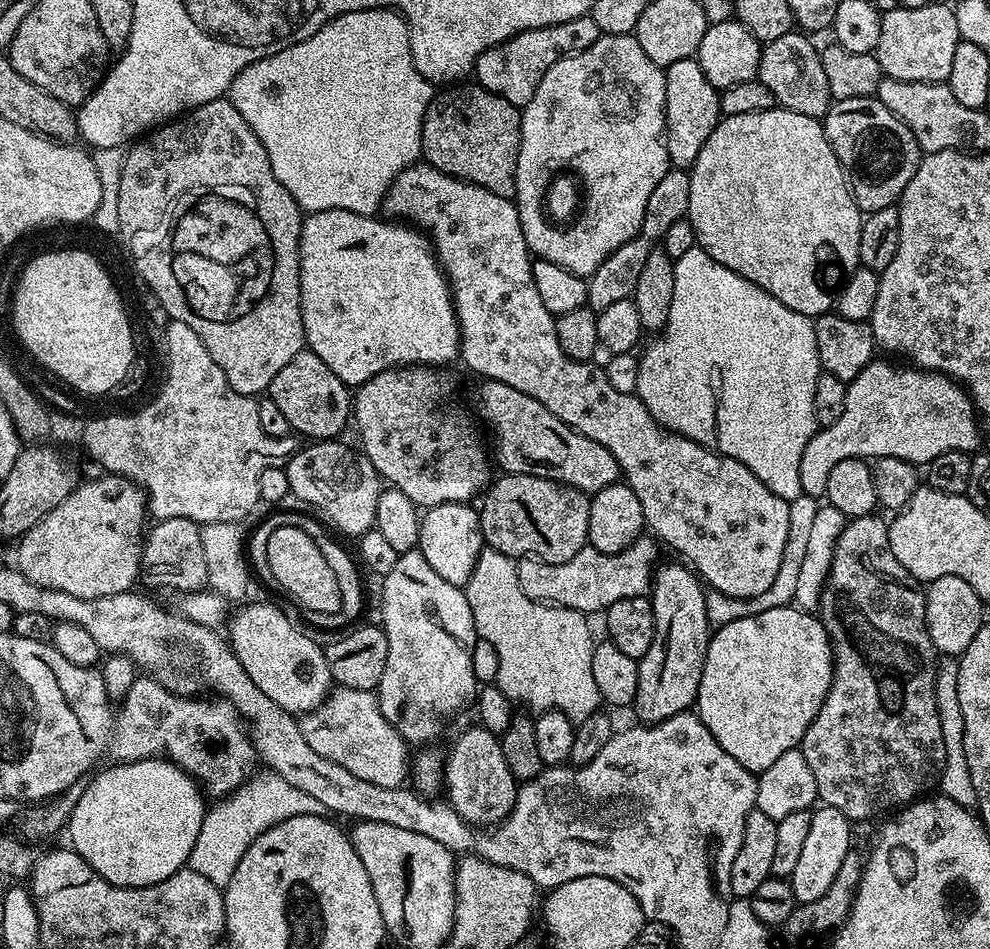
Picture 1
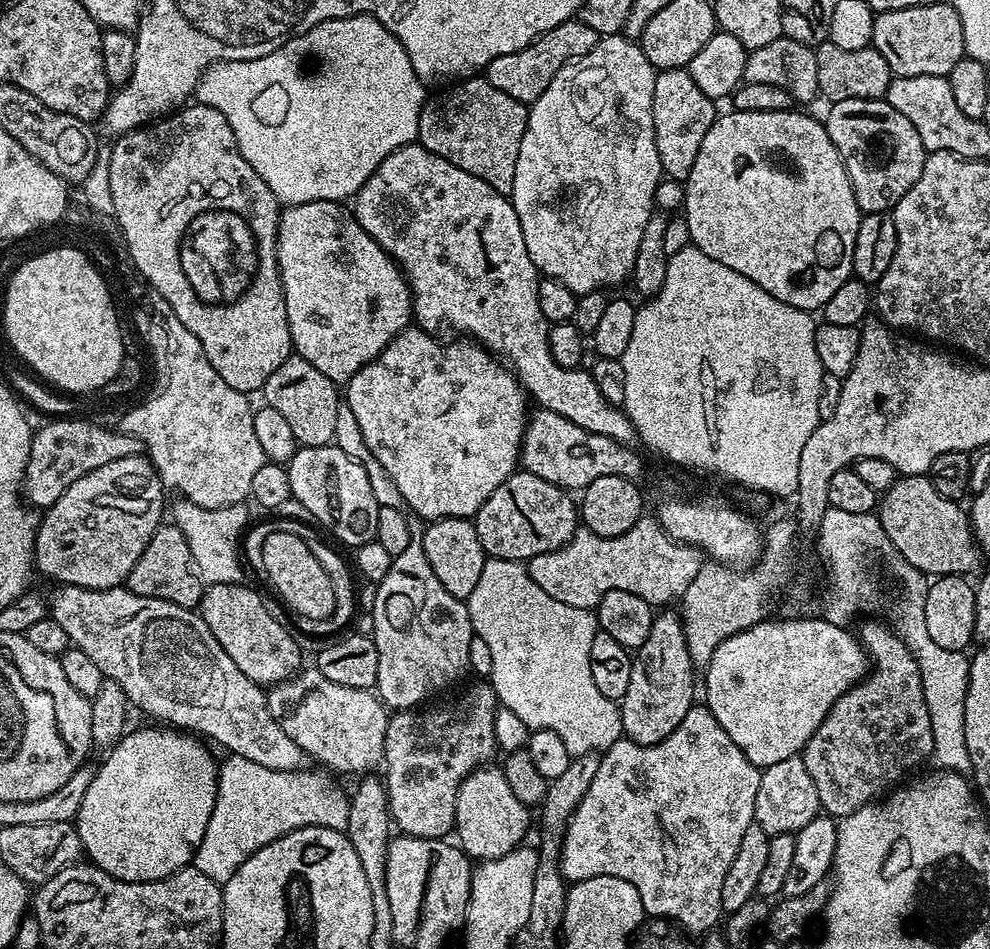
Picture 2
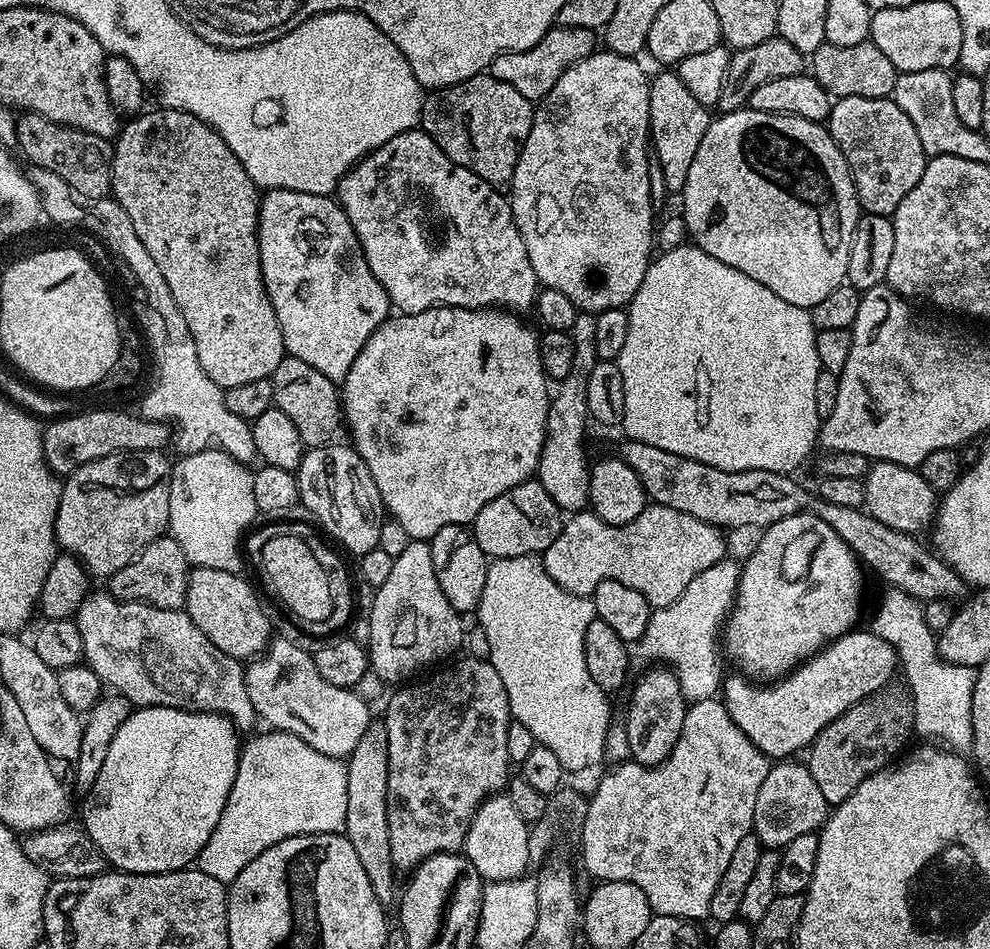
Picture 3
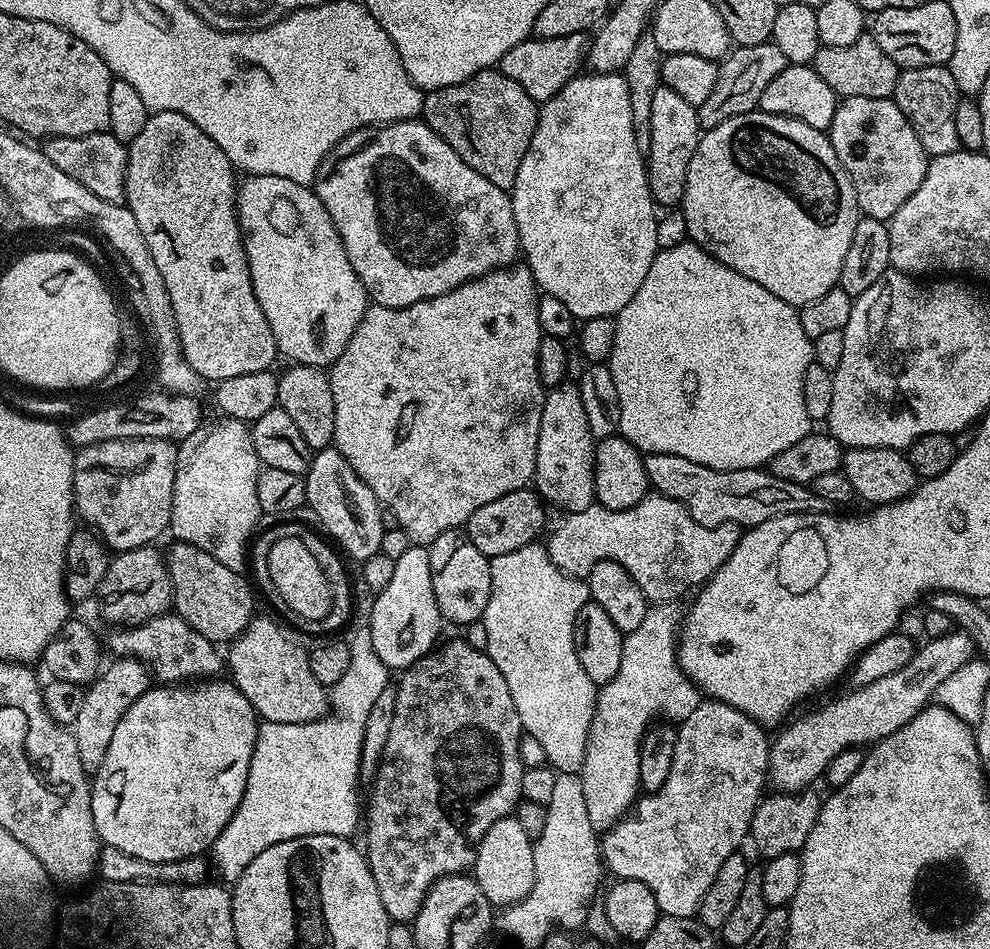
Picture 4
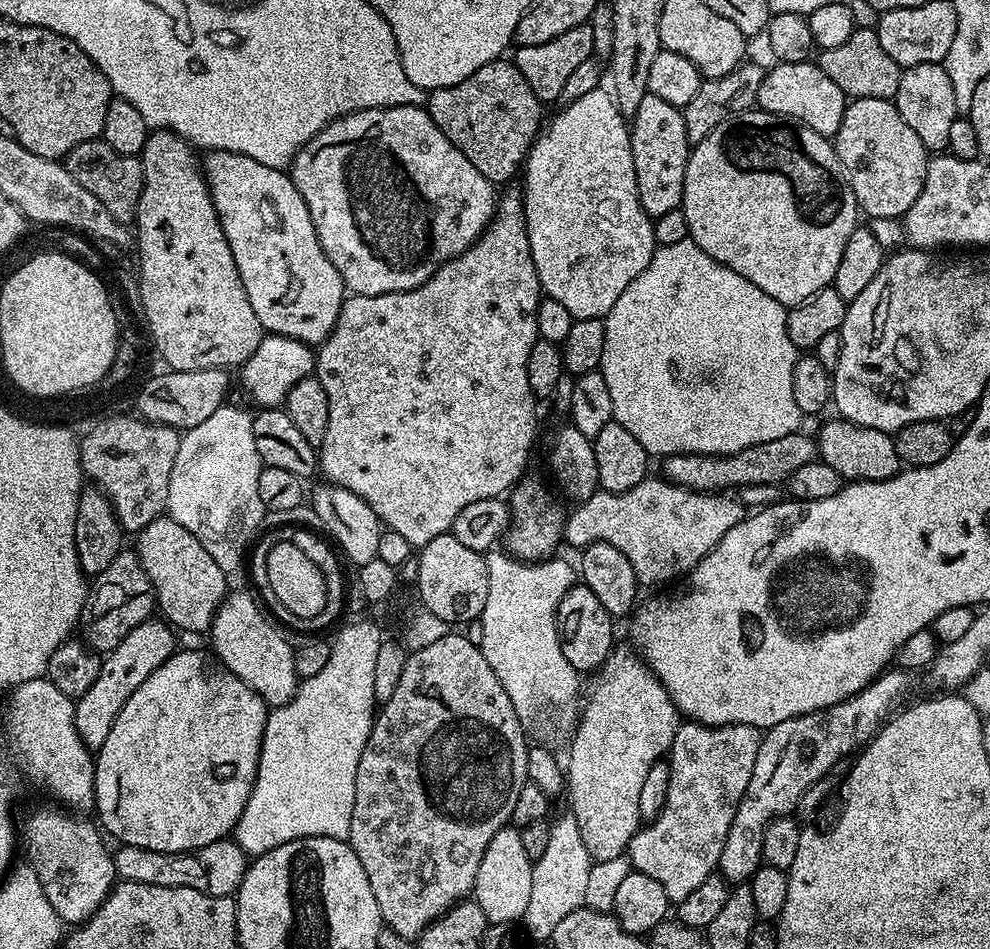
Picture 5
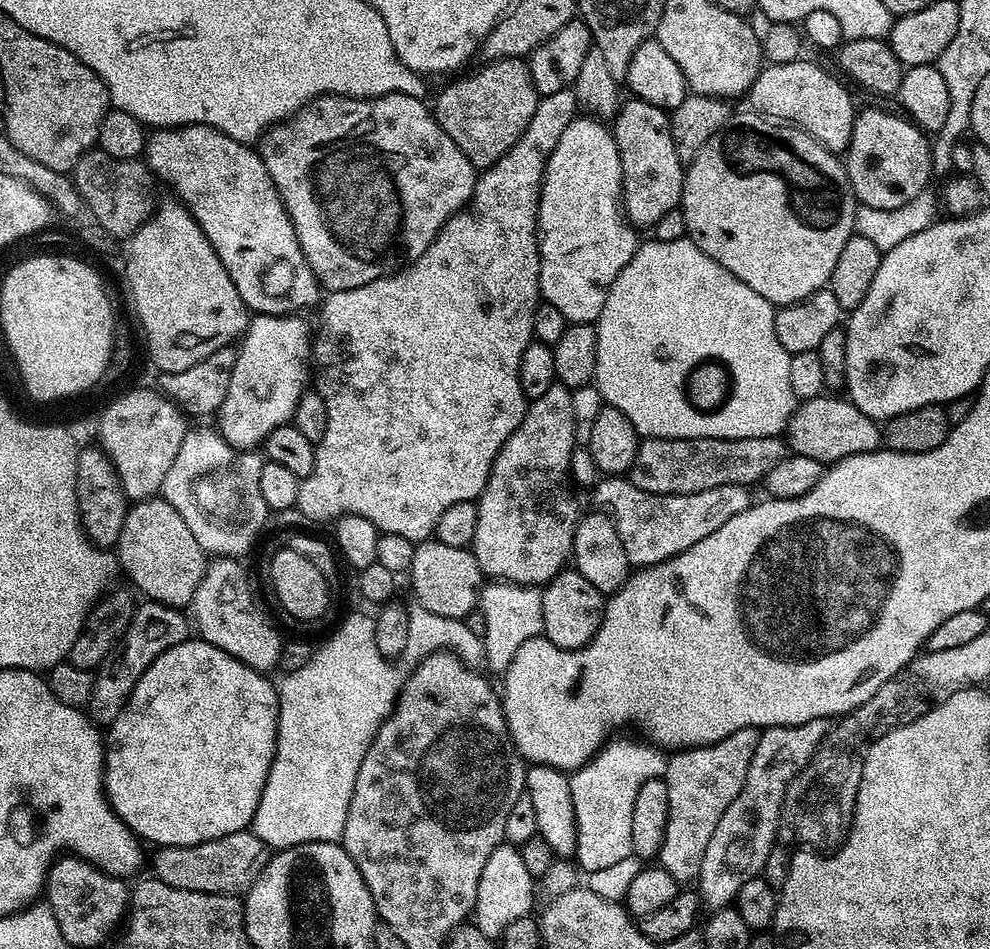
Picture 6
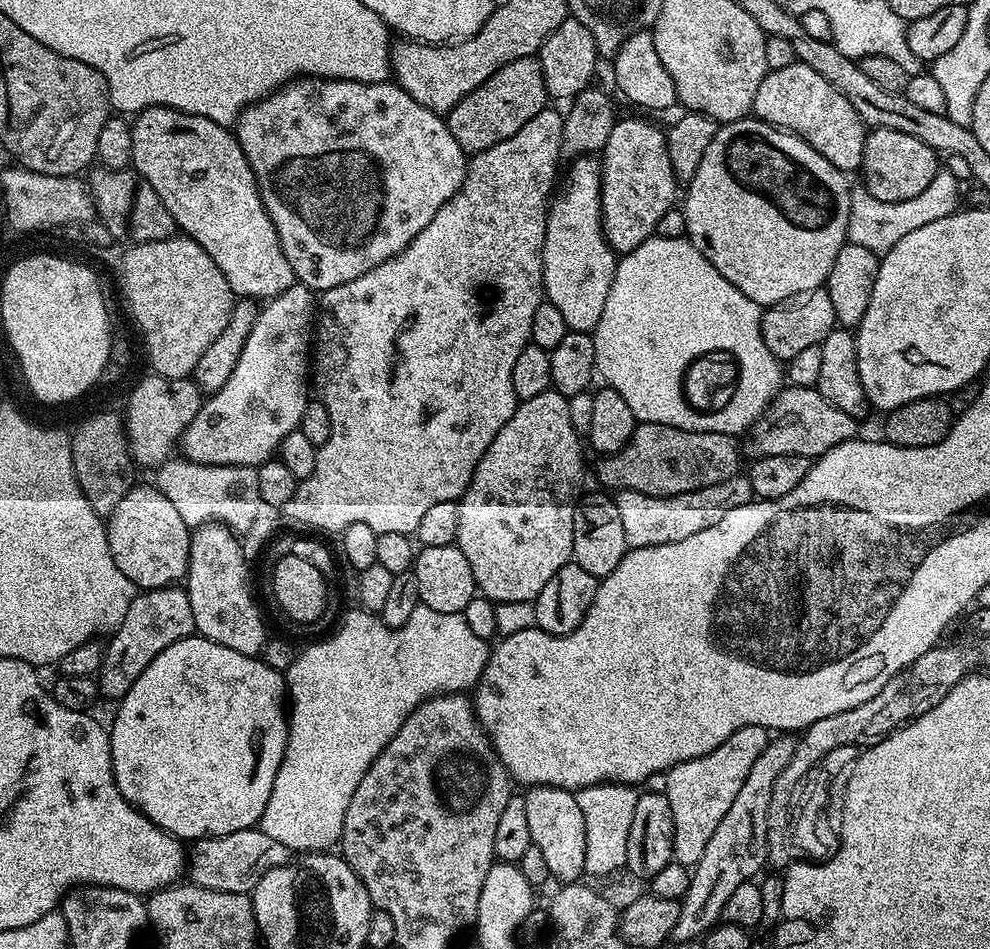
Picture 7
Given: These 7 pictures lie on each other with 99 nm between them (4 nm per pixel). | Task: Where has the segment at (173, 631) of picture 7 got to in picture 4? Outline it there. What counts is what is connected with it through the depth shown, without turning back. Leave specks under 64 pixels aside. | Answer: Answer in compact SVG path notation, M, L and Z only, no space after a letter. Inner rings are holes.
M116 658L113 664L103 669L100 675L84 688L82 707L78 709L78 718L70 726L74 746L78 746L78 759L81 760L84 771L89 774L102 766L106 758L106 750L114 738L114 730L118 722L122 722L122 714L142 698L142 694L150 687L150 669L147 664L141 664L131 658Z

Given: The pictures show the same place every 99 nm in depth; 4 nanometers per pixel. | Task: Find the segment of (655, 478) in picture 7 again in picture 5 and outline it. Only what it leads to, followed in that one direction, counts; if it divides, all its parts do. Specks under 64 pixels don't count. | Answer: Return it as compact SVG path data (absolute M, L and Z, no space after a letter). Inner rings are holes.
M801 430L794 434L786 434L786 438L774 438L774 442L762 442L758 446L750 446L741 452L729 456L699 456L698 454L674 454L663 457L663 479L671 484L688 488L692 492L710 492L717 490L741 490L746 487L763 484L783 485L794 474L806 466L808 462L818 459L818 444Z

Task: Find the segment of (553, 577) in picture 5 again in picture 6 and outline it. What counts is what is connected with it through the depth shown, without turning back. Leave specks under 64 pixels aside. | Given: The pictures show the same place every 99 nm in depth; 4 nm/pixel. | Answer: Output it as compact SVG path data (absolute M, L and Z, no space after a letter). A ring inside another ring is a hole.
M488 582L480 589L479 611L486 620L484 638L484 659L487 667L492 667L496 674L502 674L510 666L518 646L530 638L541 635L542 626L542 591L530 584L510 584L507 582Z

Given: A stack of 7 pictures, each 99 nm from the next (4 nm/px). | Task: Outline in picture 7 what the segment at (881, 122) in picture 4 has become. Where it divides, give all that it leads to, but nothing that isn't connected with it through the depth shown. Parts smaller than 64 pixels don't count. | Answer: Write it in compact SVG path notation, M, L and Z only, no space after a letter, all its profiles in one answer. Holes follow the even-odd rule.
M871 129L859 167L859 171L864 172L862 187L874 194L874 198L882 198L882 202L906 202L906 198L922 194L922 190L934 182L934 174L938 170L936 160L938 153L930 150L926 142L910 138L910 134L902 134L902 130Z

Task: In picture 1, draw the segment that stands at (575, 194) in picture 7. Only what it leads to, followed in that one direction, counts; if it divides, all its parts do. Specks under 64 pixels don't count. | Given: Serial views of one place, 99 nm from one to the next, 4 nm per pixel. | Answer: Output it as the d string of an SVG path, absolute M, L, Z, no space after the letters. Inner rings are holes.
M601 34L594 46L563 56L546 70L546 74L542 74L534 98L522 108L514 197L522 234L533 257L554 262L554 266L562 266L562 270L570 270L570 274L587 278L606 262L606 258L610 258L612 251L635 239L643 225L647 199L670 169L664 141L665 106L664 69L642 54L642 46L638 46L632 34ZM560 164L580 168L580 172L584 172L584 184L588 184L588 212L572 232L552 232L552 228L547 228L544 220L540 220L540 188L544 188L544 180L548 180L548 172L560 168Z

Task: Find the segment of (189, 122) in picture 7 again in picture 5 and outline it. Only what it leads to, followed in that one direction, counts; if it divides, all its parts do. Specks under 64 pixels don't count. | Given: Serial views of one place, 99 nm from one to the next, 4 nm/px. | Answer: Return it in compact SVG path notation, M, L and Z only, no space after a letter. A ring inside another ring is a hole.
M209 151L202 167L234 254L234 266L242 274L246 298L250 298L250 307L258 314L265 333L294 338L309 346L323 344L338 322L346 289L334 262L326 258L318 242L310 210L306 210L291 175L237 152Z

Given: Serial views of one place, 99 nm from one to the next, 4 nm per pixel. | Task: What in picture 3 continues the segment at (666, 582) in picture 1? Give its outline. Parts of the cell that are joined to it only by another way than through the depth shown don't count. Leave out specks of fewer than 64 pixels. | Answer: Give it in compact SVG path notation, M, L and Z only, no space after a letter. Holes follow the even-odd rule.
M652 666L636 680L632 697L628 700L628 713L622 720L626 730L628 755L635 763L656 768L674 750L678 734L682 734L682 722L686 711L686 701L675 672L668 666Z

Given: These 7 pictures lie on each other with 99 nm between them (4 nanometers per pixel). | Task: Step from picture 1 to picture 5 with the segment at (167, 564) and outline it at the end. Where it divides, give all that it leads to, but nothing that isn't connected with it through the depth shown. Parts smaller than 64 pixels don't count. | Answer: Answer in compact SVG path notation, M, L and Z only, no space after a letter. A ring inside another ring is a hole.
M125 550L91 581L78 632L83 643L93 652L107 654L118 646L118 642L122 642L122 638L126 638L126 634L130 634L130 630L134 630L134 626L149 619L156 611L156 595L146 570L140 565L139 556L135 551Z

